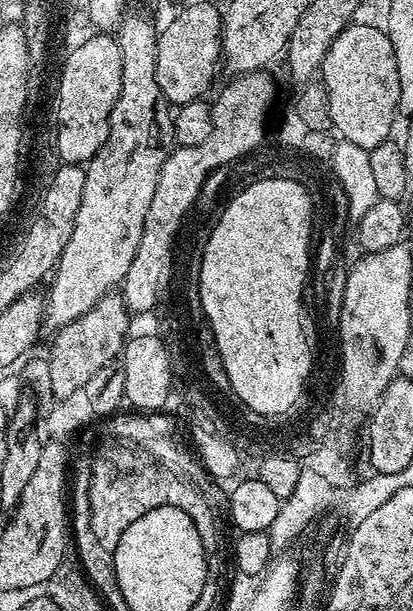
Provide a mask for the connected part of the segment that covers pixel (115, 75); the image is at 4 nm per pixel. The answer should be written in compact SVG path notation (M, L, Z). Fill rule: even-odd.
M106 36L92 39L70 58L63 76L61 95L61 136L59 147L65 157L64 164L90 163L90 160L104 146L110 129L112 106L120 92L120 49Z

